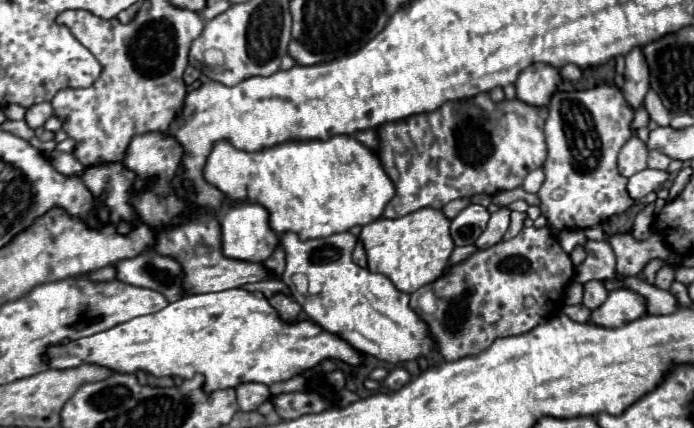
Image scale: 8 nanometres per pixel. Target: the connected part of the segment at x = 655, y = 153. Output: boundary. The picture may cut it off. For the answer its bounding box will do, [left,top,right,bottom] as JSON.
[648,150,670,170]

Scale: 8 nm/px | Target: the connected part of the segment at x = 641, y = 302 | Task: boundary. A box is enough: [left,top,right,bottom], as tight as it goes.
[592,290,646,328]

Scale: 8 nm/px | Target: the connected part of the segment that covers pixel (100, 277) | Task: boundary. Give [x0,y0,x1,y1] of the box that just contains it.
[90,266,116,282]

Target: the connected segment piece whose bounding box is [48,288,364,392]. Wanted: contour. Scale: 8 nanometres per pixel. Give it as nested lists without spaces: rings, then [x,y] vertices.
[[[244,288],[184,296],[160,312],[138,316],[106,332],[68,342],[66,346],[52,346],[48,358],[50,368],[76,368],[84,360],[114,372],[144,370],[154,376],[180,378],[204,374],[206,392],[236,388],[244,382],[270,386],[304,374],[322,360],[340,360],[352,368],[364,364],[364,354],[338,334],[326,332],[312,320],[288,324],[262,292],[248,292]]]

